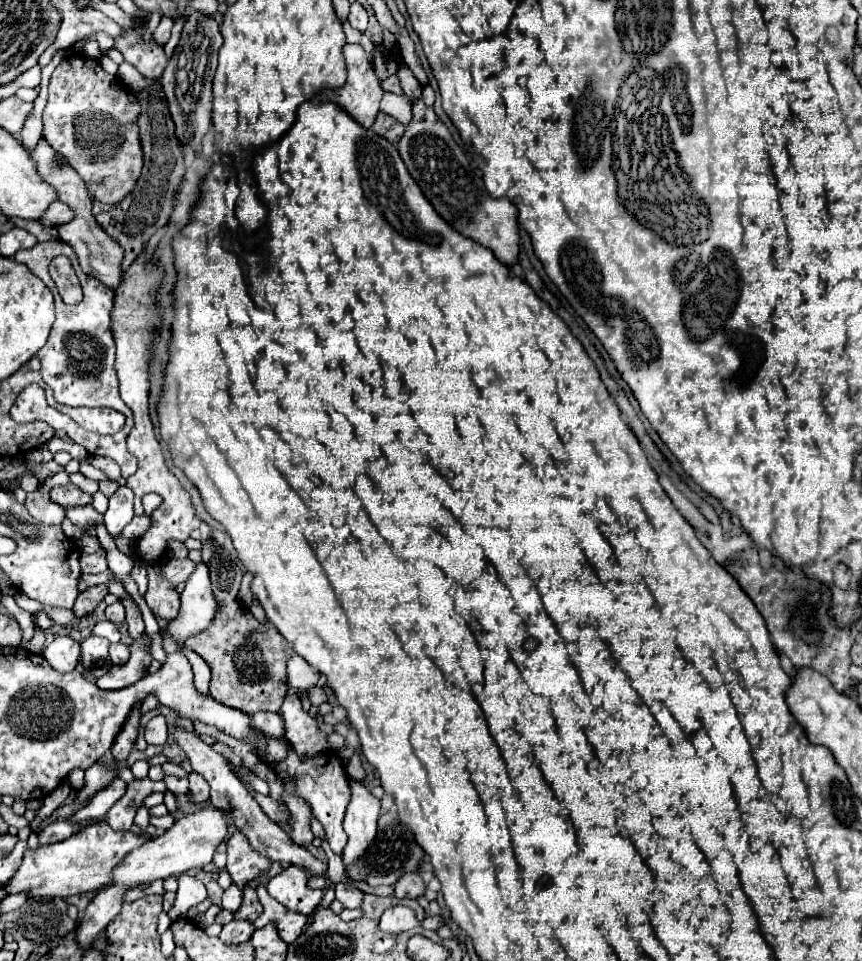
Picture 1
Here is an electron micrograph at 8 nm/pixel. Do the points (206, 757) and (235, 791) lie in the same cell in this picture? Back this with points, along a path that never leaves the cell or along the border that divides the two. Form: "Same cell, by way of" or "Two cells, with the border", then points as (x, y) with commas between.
Same cell, by way of (217, 772)

